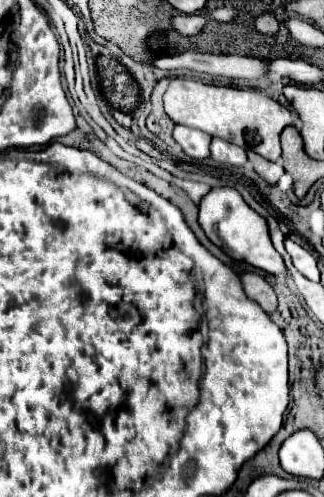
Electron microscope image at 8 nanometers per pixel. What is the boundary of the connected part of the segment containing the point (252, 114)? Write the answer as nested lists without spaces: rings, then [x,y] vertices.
[[[175,77],[171,79],[165,95],[165,113],[179,125],[195,127],[211,137],[217,135],[235,135],[227,137],[227,141],[243,147],[253,149],[255,153],[263,155],[269,161],[281,159],[281,145],[279,145],[279,133],[283,127],[291,125],[291,111],[277,103],[275,99],[255,91],[255,89],[235,89],[235,87],[223,87],[223,85],[207,85],[193,79]]]

